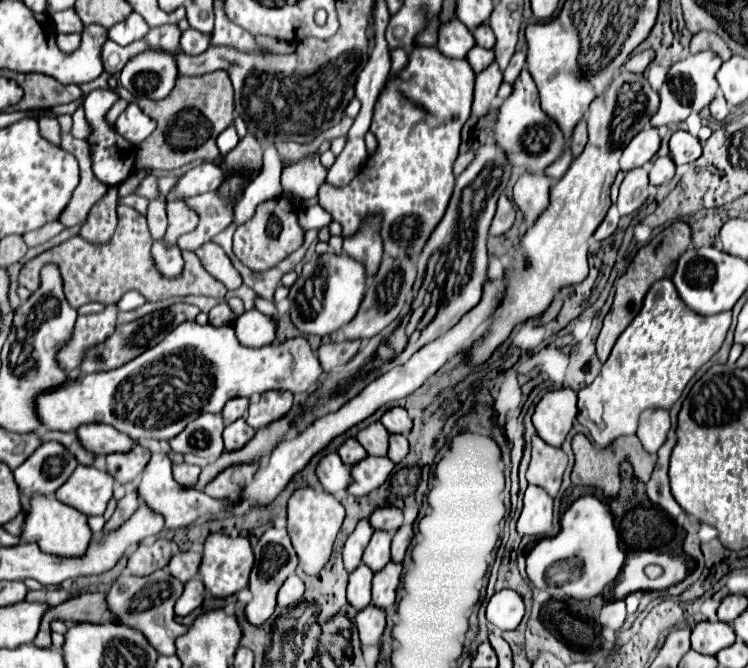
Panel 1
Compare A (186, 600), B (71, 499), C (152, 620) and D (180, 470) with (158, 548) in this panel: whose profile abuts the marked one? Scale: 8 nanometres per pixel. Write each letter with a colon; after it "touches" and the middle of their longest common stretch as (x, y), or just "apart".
A: apart
B: apart
C: touches (144, 575)
D: apart

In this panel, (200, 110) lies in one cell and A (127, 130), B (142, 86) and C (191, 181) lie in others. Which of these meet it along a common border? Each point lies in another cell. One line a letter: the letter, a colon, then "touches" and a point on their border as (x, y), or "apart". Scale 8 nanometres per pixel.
A: touches (150, 118)
B: touches (164, 97)
C: touches (205, 160)

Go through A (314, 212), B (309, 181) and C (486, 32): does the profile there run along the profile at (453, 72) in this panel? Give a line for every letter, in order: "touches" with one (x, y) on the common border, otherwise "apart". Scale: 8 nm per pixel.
A: touches (326, 210)
B: touches (319, 186)
C: apart

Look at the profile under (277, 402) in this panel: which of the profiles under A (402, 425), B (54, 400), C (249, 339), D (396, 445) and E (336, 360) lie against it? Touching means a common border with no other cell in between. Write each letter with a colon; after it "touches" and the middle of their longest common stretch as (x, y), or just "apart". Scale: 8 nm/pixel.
A: apart
B: touches (275, 389)
C: apart
D: apart
E: apart

